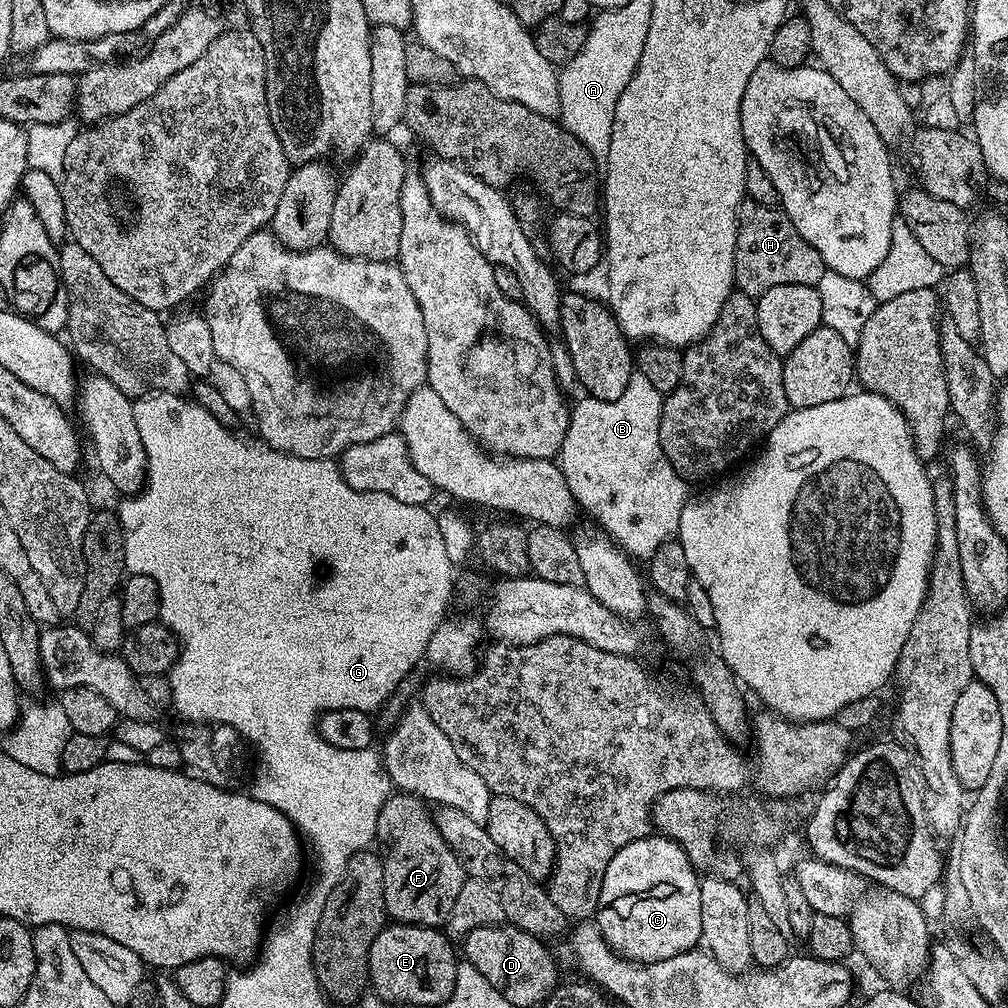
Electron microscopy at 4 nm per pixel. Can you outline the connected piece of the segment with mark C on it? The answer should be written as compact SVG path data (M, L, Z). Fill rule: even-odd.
M649 834L643 836L641 840L630 842L610 858L610 866L606 866L606 874L602 878L602 894L598 898L598 911L594 917L594 923L599 928L602 938L612 949L627 960L632 960L635 964L649 964L650 962L662 962L666 958L674 958L674 954L693 951L701 943L702 934L702 894L700 893L701 877L698 875L691 862L686 858L680 844L668 840L659 834Z

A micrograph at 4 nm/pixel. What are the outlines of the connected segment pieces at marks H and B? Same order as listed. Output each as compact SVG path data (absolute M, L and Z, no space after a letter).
M745 198L736 215L736 253L734 254L735 287L753 298L758 298L774 286L816 286L825 272L823 258L798 234L794 222L783 208L762 206Z
M634 372L621 397L612 400L594 399L589 396L569 413L566 438L558 453L558 463L570 486L572 498L597 520L599 527L608 533L629 557L647 562L662 542L673 539L680 530L680 515L684 503L690 498L689 485L670 466L660 441L661 406L663 393L655 389L646 376Z

